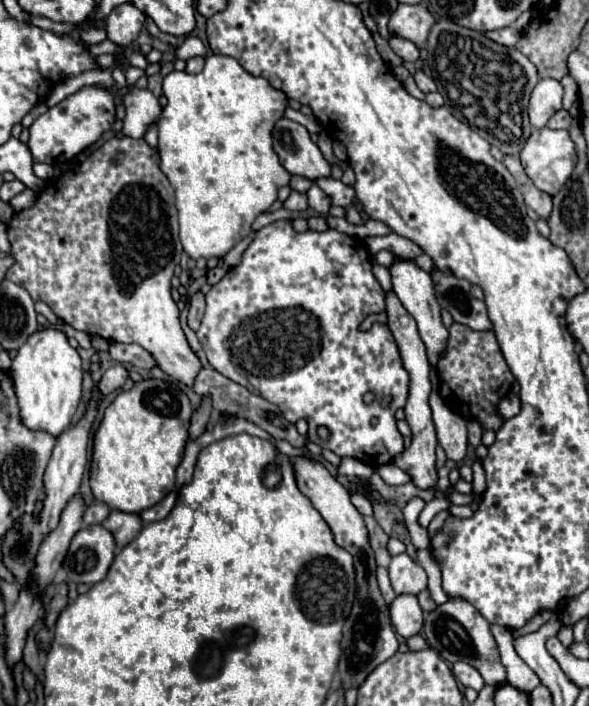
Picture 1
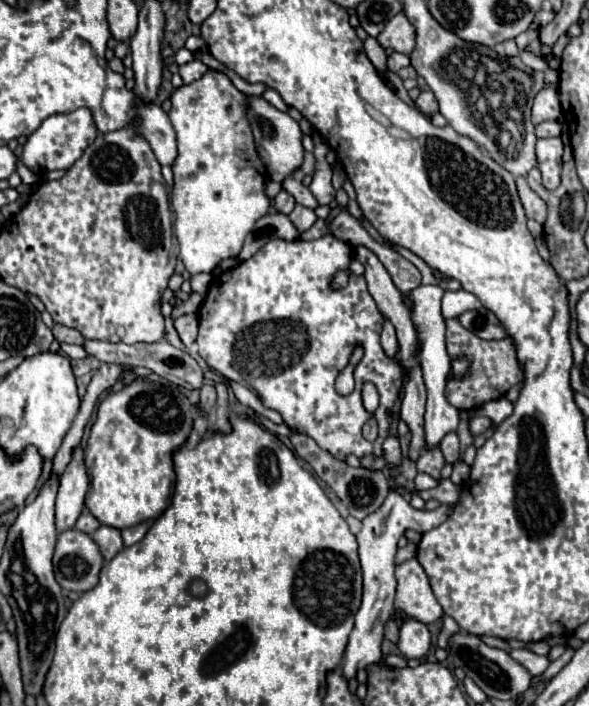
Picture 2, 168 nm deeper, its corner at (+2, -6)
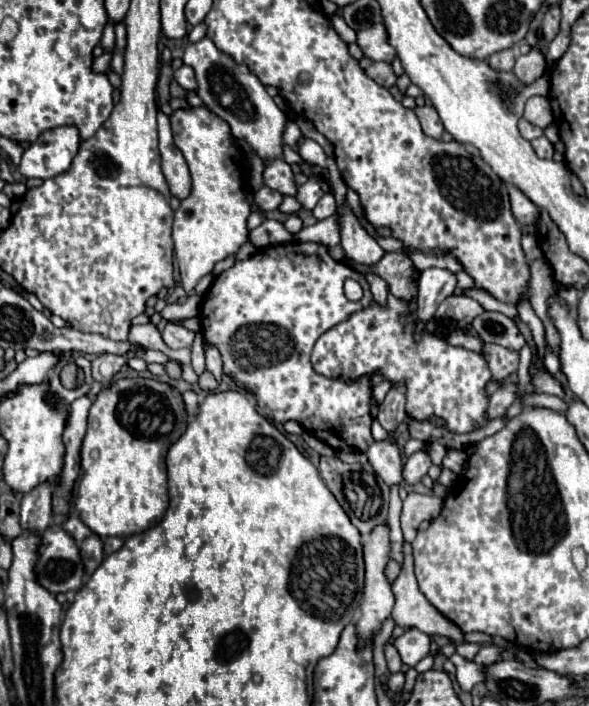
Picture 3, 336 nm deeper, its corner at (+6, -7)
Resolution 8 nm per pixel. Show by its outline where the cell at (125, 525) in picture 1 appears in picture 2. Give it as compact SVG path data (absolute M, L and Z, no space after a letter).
M101 525L101 527L93 533L93 539L99 543L105 561L113 559L113 555L117 555L117 551L121 551L121 549L125 547L125 545L123 545L123 537L121 537L121 531L115 529L115 527Z

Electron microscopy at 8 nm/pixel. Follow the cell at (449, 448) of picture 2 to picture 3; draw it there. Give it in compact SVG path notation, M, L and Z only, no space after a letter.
M449 450L449 454L443 460L443 466L447 470L451 470L453 474L457 474L457 476L465 470L465 464L467 464L467 456L463 452L459 452L459 450Z

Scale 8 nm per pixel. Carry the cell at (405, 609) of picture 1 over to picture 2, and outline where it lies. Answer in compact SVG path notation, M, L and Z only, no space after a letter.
M407 617L401 623L397 647L407 659L421 659L427 653L429 643L431 643L431 635L429 635L429 629L425 623L421 623L413 617Z

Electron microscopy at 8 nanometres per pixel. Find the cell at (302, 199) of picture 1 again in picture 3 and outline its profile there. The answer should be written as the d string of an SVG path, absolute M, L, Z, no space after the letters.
M269 186L259 188L259 190L255 192L255 196L253 196L253 202L257 204L257 208L259 208L261 212L277 210L277 208L279 208L279 204L281 204L281 200L283 200L283 196L281 196L277 190L269 188Z

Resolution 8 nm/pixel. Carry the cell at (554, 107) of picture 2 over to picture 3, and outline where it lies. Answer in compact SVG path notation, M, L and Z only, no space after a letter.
M531 96L525 104L525 114L523 114L525 120L529 120L531 124L539 126L539 128L547 128L551 122L553 122L553 116L551 116L551 106L549 106L549 100L545 96Z

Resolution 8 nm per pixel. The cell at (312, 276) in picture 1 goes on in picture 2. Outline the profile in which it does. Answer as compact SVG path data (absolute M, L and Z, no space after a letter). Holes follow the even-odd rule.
M325 235L325 237L321 237L321 239L317 239L317 241L301 241L301 239L297 239L297 241L285 241L285 239L271 239L271 241L265 243L265 247L261 247L251 259L239 263L237 267L233 267L233 269L229 269L229 271L225 271L223 275L219 275L219 277L213 279L213 283L211 283L207 295L205 295L205 301L203 301L203 305L199 307L199 337L197 337L199 353L203 355L203 359L207 359L207 363L209 363L209 357L205 357L205 355L211 355L211 351L213 351L215 345L231 345L231 359L229 359L229 361L231 361L233 369L237 369L237 371L241 373L241 377L249 383L249 387L257 391L259 399L261 399L269 409L279 411L281 417L283 417L283 421L285 421L291 429L297 429L297 431L309 435L311 439L315 439L315 443L317 443L323 451L329 451L335 459L341 459L341 461L345 461L349 455L355 455L355 457L359 457L359 459L365 457L365 455L377 455L377 457L381 457L381 443L385 441L385 435L389 435L389 423L393 423L393 419L389 419L389 411L393 411L393 407L399 407L399 403L397 403L397 391L401 391L401 381L403 381L403 379L401 379L401 371L403 371L403 369L401 369L399 361L387 357L385 351L381 349L381 327L383 327L383 321L385 321L385 319L383 319L383 315L379 313L375 301L371 299L371 295L369 295L369 291L367 291L365 277L363 277L363 275L353 275L353 273L351 273L351 275L349 275L349 285L347 285L347 287L343 287L343 289L339 289L339 291L329 291L329 281L331 281L331 277L335 275L335 271L339 271L339 269L349 269L349 263L351 263L351 261L353 261L353 249L351 249L345 241L341 241L341 239L333 237L333 235ZM355 343L361 343L361 345L363 345L365 355L363 355L363 359L357 363L357 367L355 367L355 371L353 371L353 377L355 377L355 389L353 389L353 393L347 395L347 397L343 397L343 395L339 395L339 393L335 391L335 379L337 379L337 375L347 367L349 355L351 355L351 349L353 349ZM367 381L371 381L371 383L377 387L379 397L381 397L379 407L377 407L377 411L375 411L375 419L377 419L377 423L379 423L379 435L377 435L377 439L375 439L373 443L365 441L363 435L361 435L363 423L371 417L371 415L365 411L363 401L361 401L361 389L363 389L363 383L367 383Z

